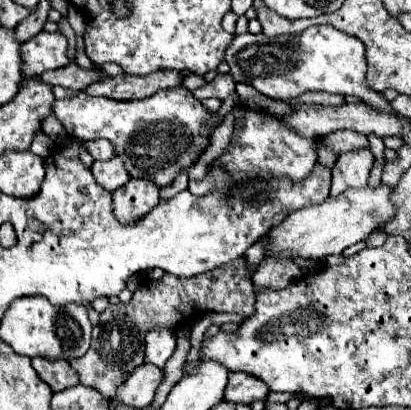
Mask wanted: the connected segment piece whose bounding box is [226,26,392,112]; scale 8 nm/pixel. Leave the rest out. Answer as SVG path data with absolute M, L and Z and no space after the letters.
M310 26L308 30L304 30L300 36L276 36L276 38L268 38L264 34L240 34L234 38L234 42L228 46L226 50L226 62L230 66L230 76L234 78L234 82L244 82L254 86L258 92L262 92L264 96L276 98L276 100L290 100L296 98L304 92L310 90L324 90L324 92L332 92L332 94L352 94L358 96L362 102L378 108L378 110L386 110L392 112L390 102L384 100L382 94L372 92L366 82L366 58L364 58L364 44L350 34L344 34L332 26Z

